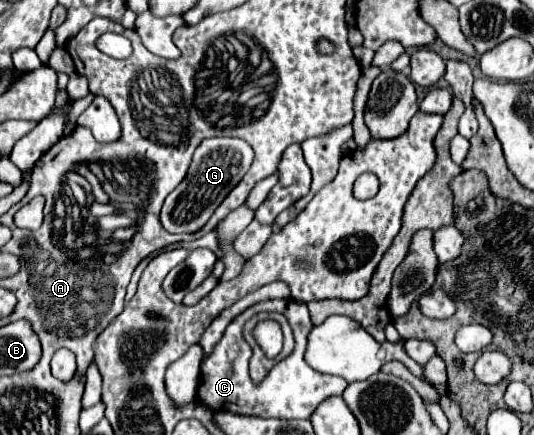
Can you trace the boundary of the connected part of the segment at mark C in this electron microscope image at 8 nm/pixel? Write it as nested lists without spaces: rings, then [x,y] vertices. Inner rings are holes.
[[[279,299],[279,301],[263,301],[247,311],[243,311],[239,317],[235,317],[229,327],[225,329],[221,341],[215,345],[211,355],[201,363],[201,383],[197,385],[197,403],[205,405],[213,411],[229,411],[233,415],[245,415],[245,417],[277,417],[277,419],[309,419],[315,407],[331,397],[341,395],[347,387],[347,381],[333,375],[321,375],[313,371],[305,359],[305,345],[307,335],[311,331],[313,323],[307,313],[307,305],[299,303],[295,299]],[[257,311],[285,311],[285,317],[291,323],[293,335],[295,335],[295,349],[289,357],[275,363],[275,367],[267,373],[267,377],[261,383],[253,383],[249,377],[249,357],[251,347],[245,343],[241,329],[245,321],[255,315]]]

